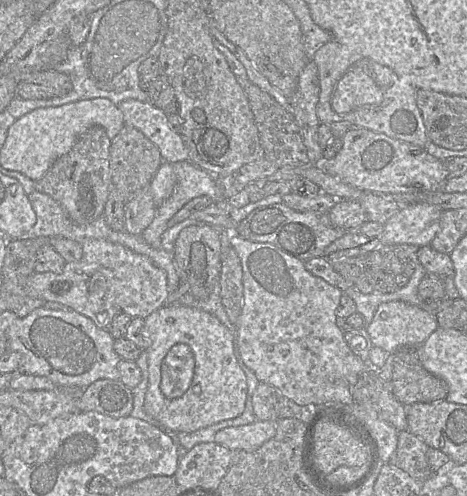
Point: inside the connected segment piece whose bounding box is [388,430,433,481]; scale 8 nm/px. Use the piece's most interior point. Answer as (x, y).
(410, 455)

